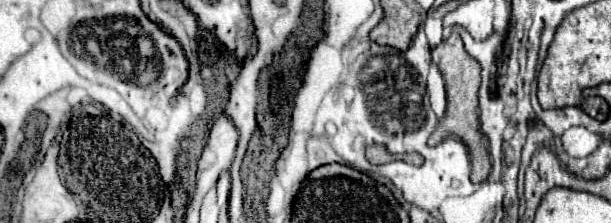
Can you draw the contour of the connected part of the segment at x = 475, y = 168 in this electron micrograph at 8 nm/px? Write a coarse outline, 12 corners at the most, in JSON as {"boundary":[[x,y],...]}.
{"boundary":[[454,31],[431,52],[446,115],[428,145],[454,135],[470,149],[472,183],[490,175],[478,125],[480,65]]}

